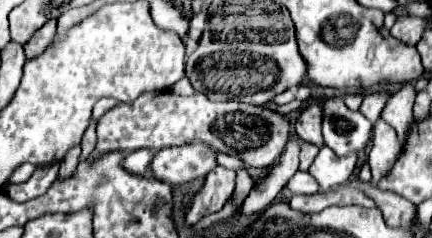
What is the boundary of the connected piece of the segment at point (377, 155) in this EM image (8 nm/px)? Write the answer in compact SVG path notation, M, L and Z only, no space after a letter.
M379 119L373 127L373 139L371 139L371 151L369 151L369 165L373 171L373 177L369 183L373 187L379 183L381 177L387 175L387 171L391 171L399 153L401 153L401 147L395 135L395 129L383 119Z

